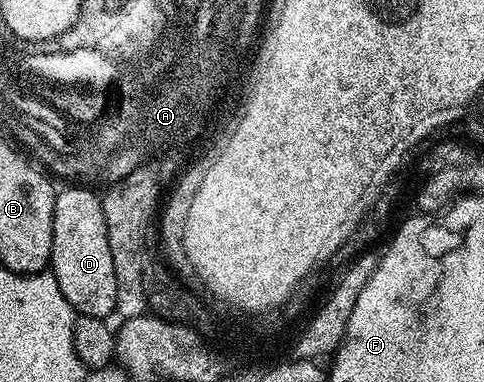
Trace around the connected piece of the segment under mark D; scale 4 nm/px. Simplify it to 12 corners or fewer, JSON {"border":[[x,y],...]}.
{"border":[[54,197],[49,270],[79,316],[116,312],[101,198]]}

